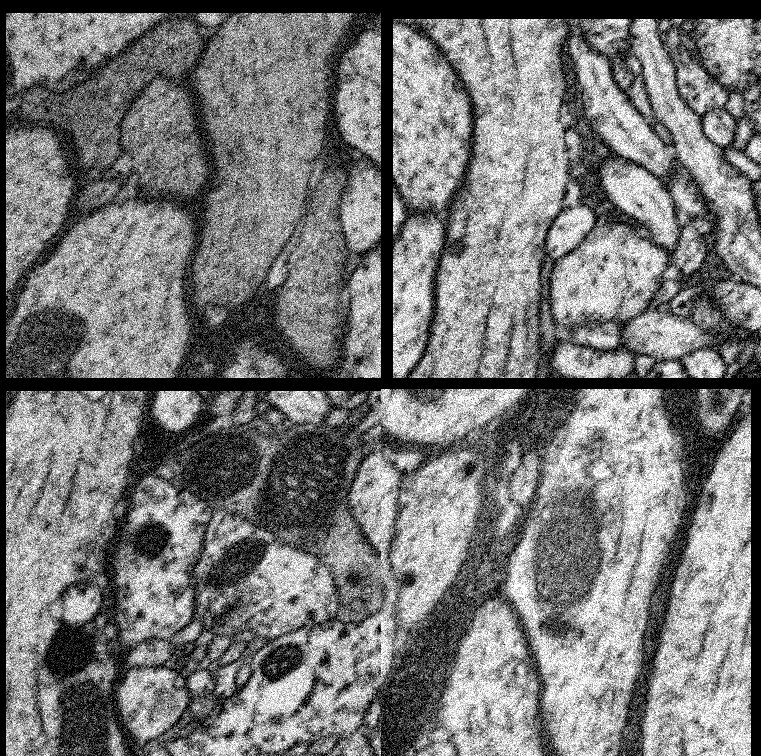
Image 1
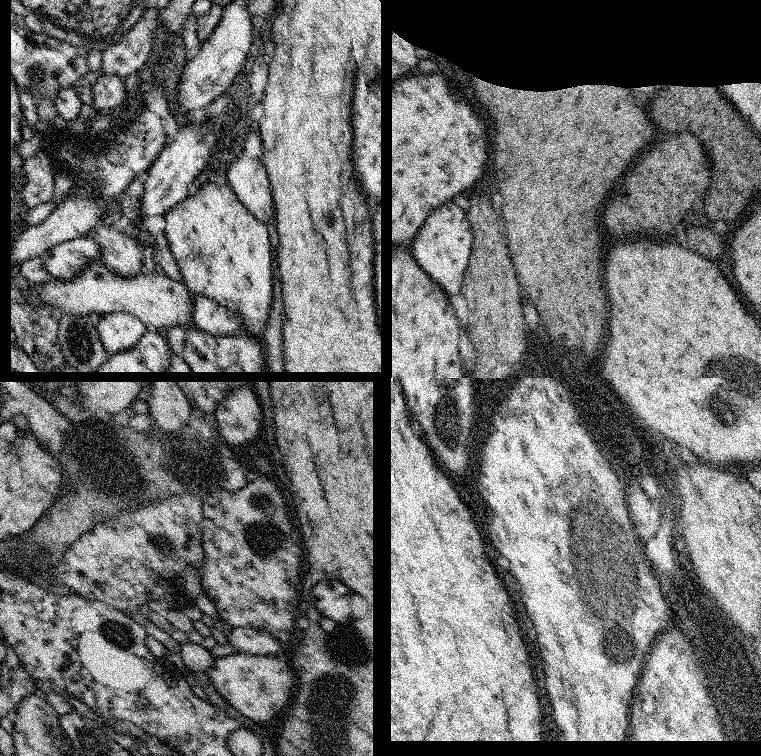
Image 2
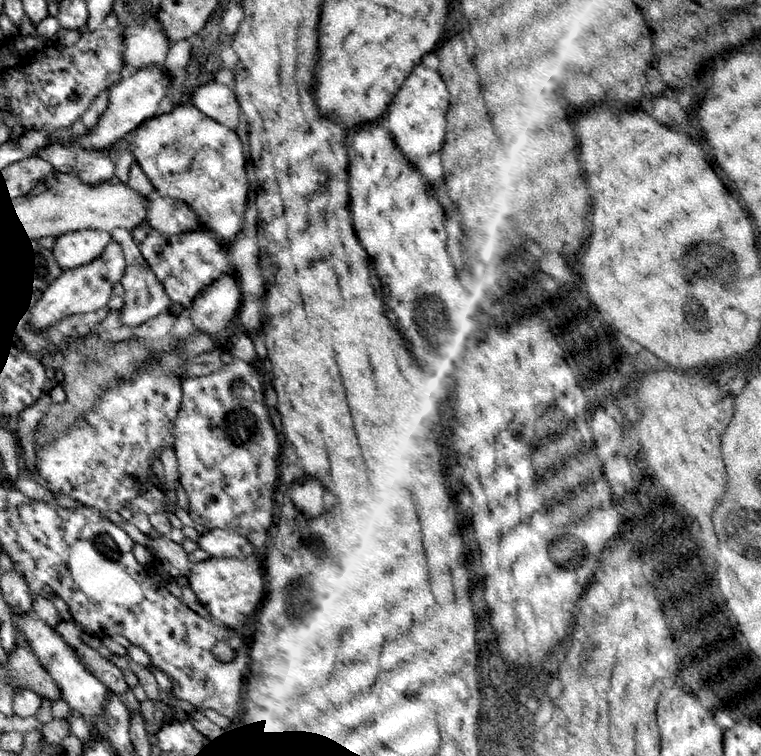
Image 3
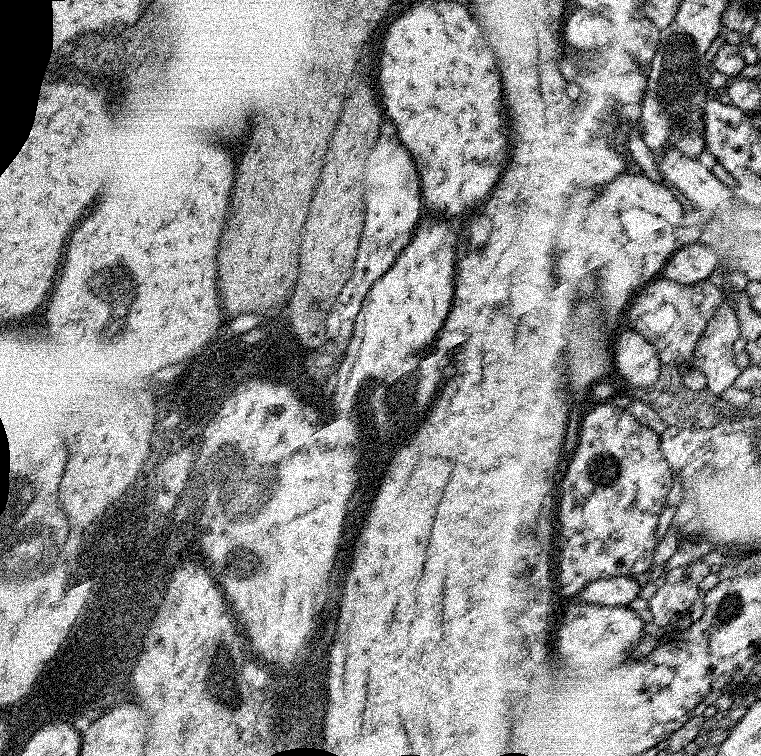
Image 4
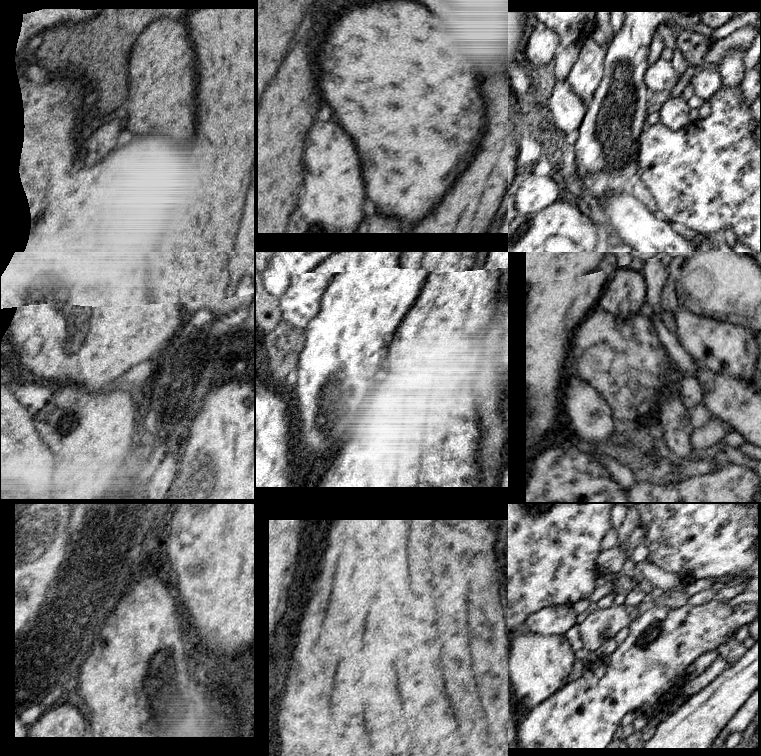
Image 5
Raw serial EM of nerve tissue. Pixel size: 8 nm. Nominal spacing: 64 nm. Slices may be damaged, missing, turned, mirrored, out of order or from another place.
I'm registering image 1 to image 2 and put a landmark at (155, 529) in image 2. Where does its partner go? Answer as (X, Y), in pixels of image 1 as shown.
(254, 542)

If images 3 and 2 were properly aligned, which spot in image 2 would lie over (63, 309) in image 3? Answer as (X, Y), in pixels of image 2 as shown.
(83, 409)

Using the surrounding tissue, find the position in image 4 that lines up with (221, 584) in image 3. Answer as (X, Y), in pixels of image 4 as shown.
(604, 634)

